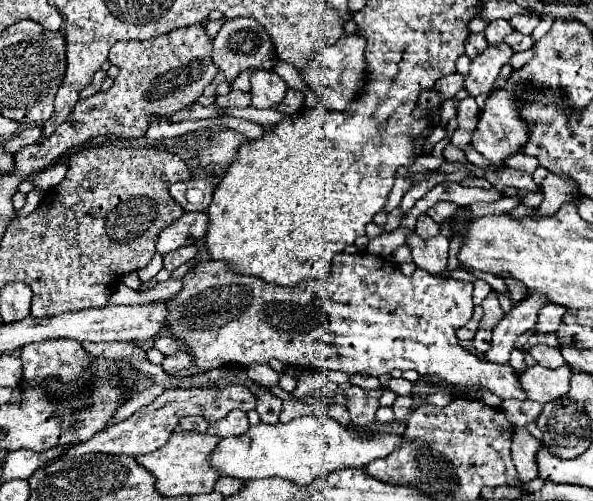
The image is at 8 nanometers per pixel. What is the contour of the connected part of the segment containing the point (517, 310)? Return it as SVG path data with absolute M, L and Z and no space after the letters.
M529 294L527 300L515 304L511 312L495 326L493 330L493 346L485 354L485 360L507 364L509 354L513 350L513 342L517 336L521 336L527 330L533 330L535 318L539 316L539 310L551 302L549 298L543 298L543 294Z

